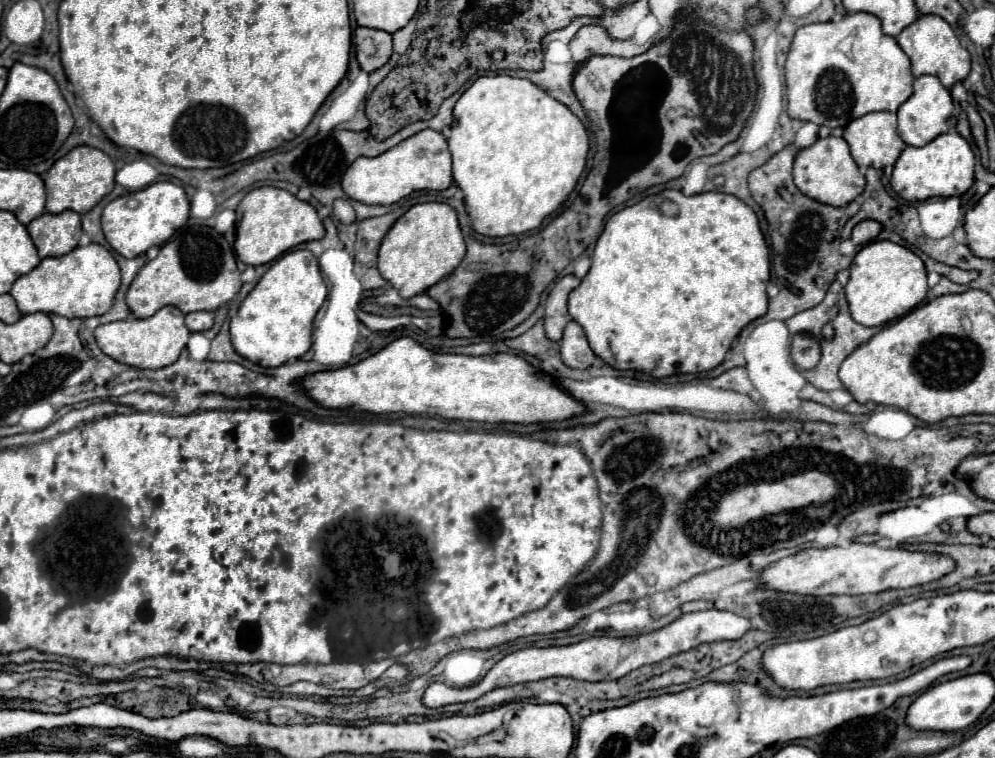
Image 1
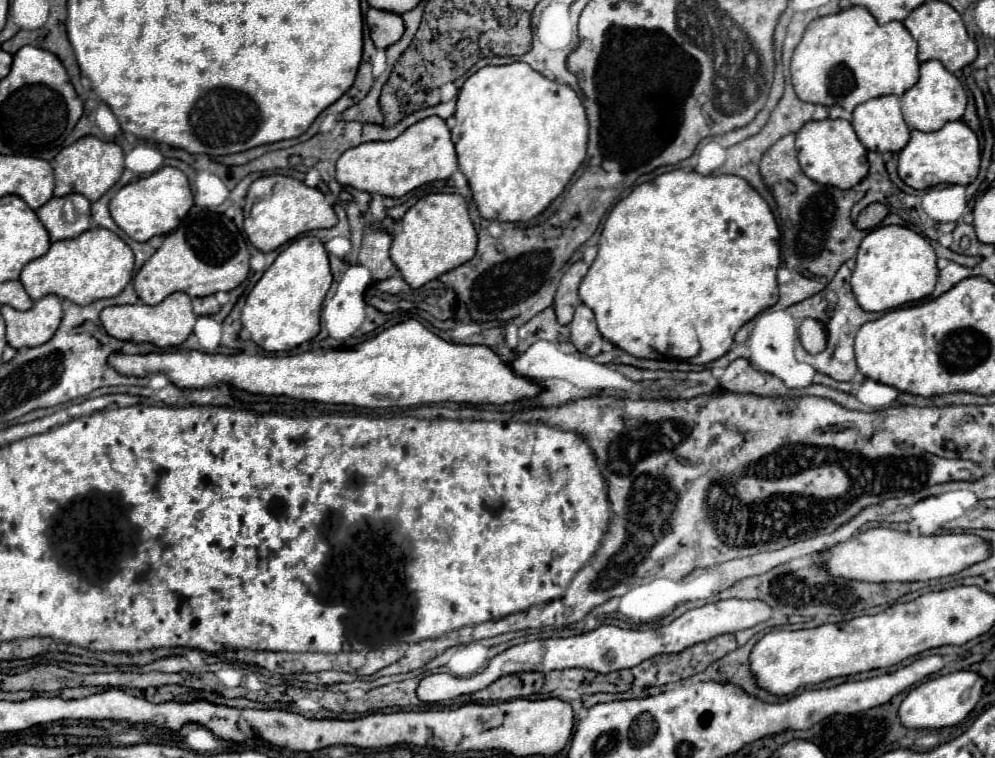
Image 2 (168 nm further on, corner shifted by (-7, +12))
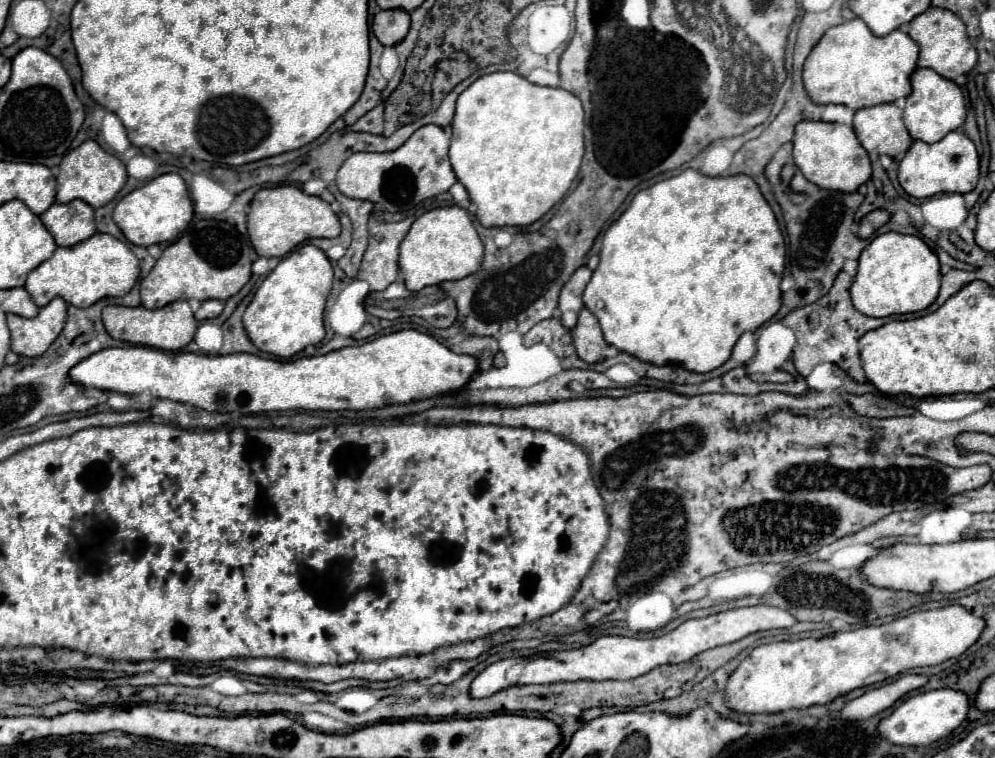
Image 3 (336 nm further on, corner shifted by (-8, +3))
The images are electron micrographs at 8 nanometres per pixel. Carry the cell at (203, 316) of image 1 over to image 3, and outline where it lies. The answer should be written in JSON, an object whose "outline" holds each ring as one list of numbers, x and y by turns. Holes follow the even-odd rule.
{"outline":[[209,299,209,301,203,301,201,307,195,311,195,319,197,319,197,321,213,319,213,317,217,317,221,311,223,311,223,301]]}

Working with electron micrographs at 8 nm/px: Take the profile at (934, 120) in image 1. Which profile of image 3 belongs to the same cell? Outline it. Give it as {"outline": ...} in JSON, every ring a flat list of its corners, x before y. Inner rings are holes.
{"outline":[[915,69,911,75,911,85,913,85,913,91,907,97,907,103,903,109,903,121,913,139,925,141,925,143,937,143,947,133,961,129,961,125,965,123,967,109,965,109,963,93,957,87,957,83,943,79,931,69]]}

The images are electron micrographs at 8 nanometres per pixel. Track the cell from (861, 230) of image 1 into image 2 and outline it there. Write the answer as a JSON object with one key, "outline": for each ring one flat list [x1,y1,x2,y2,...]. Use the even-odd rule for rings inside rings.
{"outline":[[870,204,868,208,864,208,856,220,856,228,858,230,872,230,876,228,888,214,888,208,884,204]]}

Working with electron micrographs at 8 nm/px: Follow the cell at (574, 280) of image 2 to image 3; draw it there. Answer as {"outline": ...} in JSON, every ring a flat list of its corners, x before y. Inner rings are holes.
{"outline":[[579,267,571,279,563,285,561,289,561,297,559,297,559,313,561,313,561,323,567,329,573,329,577,323,577,315,583,309,583,301,581,295,585,291,585,285,591,279,591,269,589,267]]}

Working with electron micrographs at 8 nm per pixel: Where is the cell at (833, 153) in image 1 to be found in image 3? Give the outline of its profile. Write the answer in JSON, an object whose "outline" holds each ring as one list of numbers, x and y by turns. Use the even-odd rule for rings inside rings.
{"outline":[[799,121,792,143,795,165,801,169,807,181,823,189,851,193,857,191,871,177,869,153,861,147,859,139,853,133,853,127,849,125,825,121]]}

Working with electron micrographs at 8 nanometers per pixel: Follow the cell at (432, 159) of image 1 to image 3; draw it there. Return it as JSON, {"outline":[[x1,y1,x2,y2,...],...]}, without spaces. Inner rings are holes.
{"outline":[[425,125,395,151,353,153,337,171,337,189,351,199,379,203,389,213,407,211,427,197,449,191,449,187,457,181,447,157,451,136,451,126]]}

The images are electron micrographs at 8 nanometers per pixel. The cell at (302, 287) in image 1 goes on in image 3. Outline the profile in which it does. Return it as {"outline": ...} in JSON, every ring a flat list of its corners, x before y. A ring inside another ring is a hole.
{"outline":[[301,245,281,259,255,291,253,301,243,313,243,325,259,351,289,359,307,345,317,345,325,337,323,309,333,285,333,267,327,255,315,245]]}

